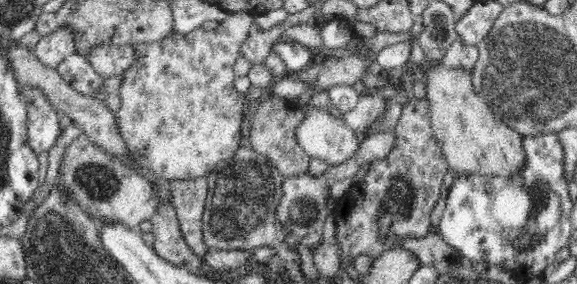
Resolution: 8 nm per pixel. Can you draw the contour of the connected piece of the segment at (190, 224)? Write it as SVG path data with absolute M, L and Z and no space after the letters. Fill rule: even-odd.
M207 176L199 177L198 179L190 180L190 182L182 180L169 182L170 203L177 215L183 239L190 247L190 250L194 252L194 254L197 254L200 258L203 258L208 250L210 250L204 242L202 230L202 217L204 214L205 200L208 192L208 181L206 181L206 177Z

